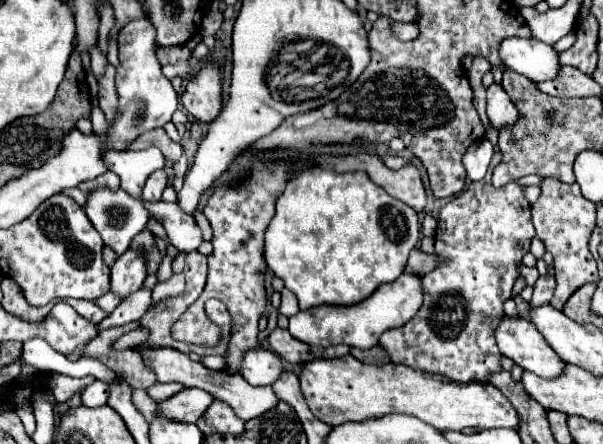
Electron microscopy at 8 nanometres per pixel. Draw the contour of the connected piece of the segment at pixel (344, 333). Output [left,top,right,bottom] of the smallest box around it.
[289,273,423,349]

